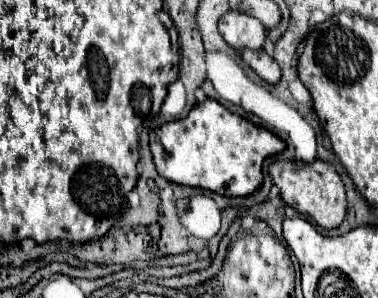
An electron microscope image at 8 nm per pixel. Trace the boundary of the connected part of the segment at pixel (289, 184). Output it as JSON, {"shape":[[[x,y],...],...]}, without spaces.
{"shape":[[[278,160],[270,166],[270,176],[274,184],[280,188],[282,200],[296,208],[302,214],[314,218],[314,222],[322,228],[338,228],[346,216],[346,192],[344,184],[330,162],[314,160],[314,162],[294,162],[294,160]]]}

